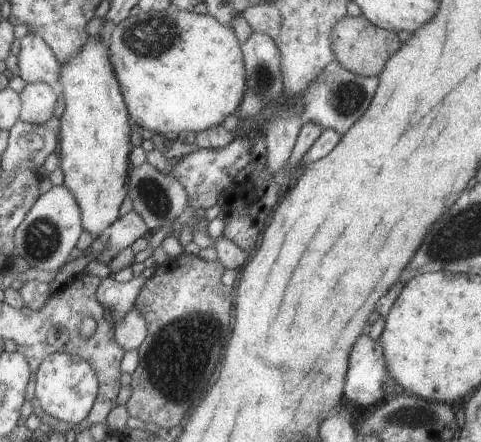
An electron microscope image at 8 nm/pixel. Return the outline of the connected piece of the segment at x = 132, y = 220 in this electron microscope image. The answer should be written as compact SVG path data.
M134 210L128 211L125 215L118 216L114 223L108 227L107 248L98 255L89 255L90 258L101 261L107 265L111 257L118 251L131 246L136 239L149 235L144 220Z

